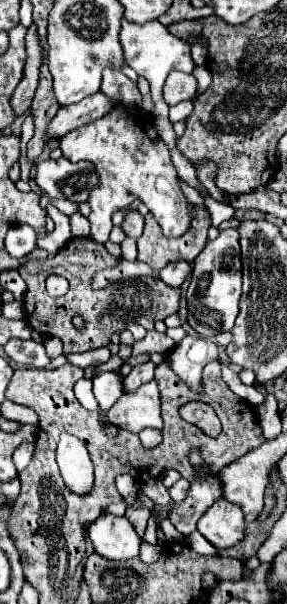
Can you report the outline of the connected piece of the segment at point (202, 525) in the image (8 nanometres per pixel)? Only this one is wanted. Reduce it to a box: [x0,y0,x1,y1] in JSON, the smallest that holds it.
[197,499,245,549]

